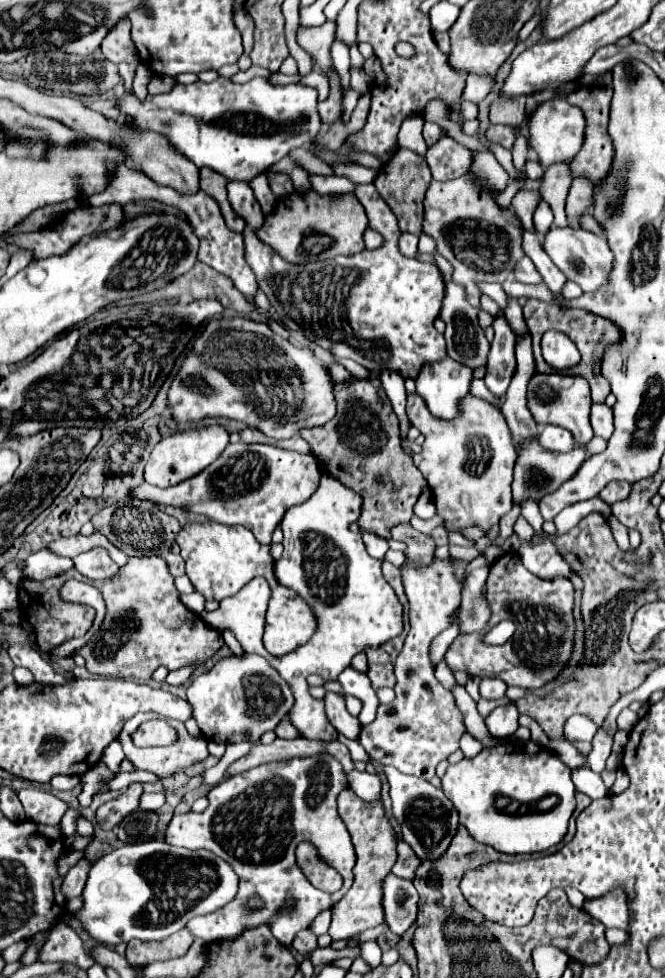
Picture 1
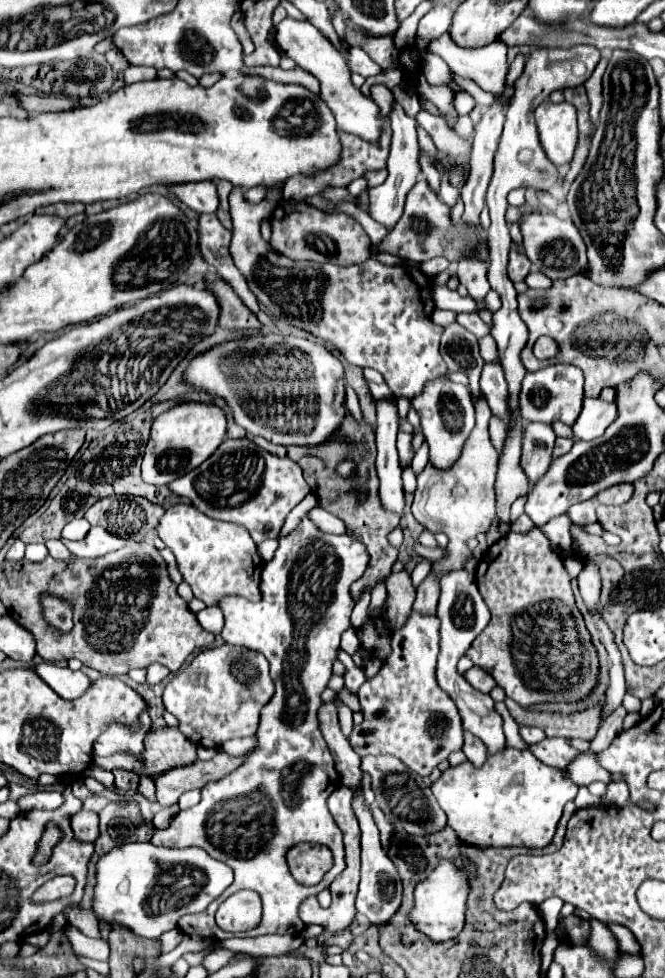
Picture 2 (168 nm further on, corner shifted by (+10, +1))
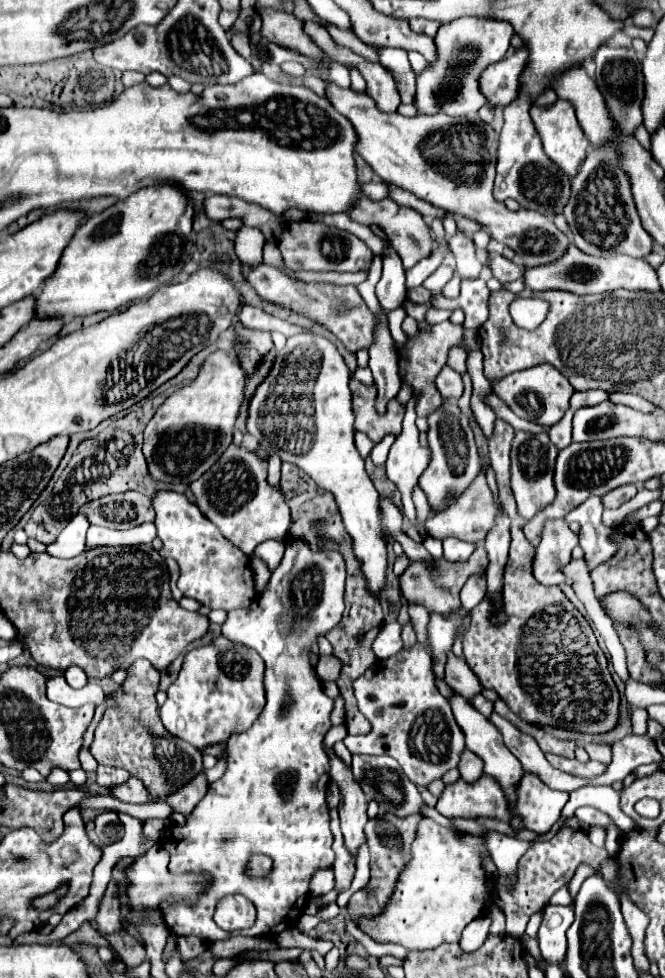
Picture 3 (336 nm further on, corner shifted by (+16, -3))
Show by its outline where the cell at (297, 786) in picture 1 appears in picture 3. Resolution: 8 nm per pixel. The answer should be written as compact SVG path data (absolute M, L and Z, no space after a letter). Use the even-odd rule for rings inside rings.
M288 540L286 552L278 568L272 572L266 588L254 598L252 606L246 610L230 610L226 622L222 624L222 636L230 642L240 642L256 650L264 664L264 688L266 706L258 720L240 734L232 734L228 744L228 770L226 774L208 786L206 796L188 814L186 824L172 824L162 834L162 846L170 854L170 868L174 872L210 872L214 876L214 886L208 894L200 896L196 906L184 906L176 900L166 900L162 904L162 914L168 930L176 936L198 936L202 942L212 944L216 940L230 938L230 932L220 930L214 920L214 908L220 898L230 894L242 894L254 902L258 918L242 936L276 936L286 928L296 926L308 902L310 878L316 870L332 868L332 832L328 824L328 802L326 792L330 784L328 776L328 756L324 756L324 736L330 730L330 710L332 700L322 692L322 684L316 678L316 670L310 662L312 646L320 636L332 630L344 612L344 582L346 582L346 562L338 550L312 550L304 540ZM252 854L266 854L272 858L272 870L266 876L250 876L248 860Z

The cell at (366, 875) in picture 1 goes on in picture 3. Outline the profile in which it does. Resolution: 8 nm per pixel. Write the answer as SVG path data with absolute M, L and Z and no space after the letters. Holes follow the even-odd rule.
M338 808L330 810L330 828L334 834L334 852L336 852L336 862L334 862L334 878L336 878L336 892L344 892L350 888L352 880L354 880L354 872L356 872L356 860L352 858L352 854L348 852L346 844L344 844L344 836L340 832L340 820L338 820Z

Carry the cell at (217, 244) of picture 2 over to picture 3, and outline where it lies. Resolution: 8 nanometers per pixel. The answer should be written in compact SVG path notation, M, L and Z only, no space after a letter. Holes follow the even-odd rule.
M250 304L240 308L238 320L240 320L246 328L258 328L258 330L268 330L268 332L278 330L278 332L282 332L284 336L292 336L292 334L302 332L302 328L298 328L298 326L286 322L286 320L274 318L272 314L266 314L264 310L254 308L254 306L250 306Z

